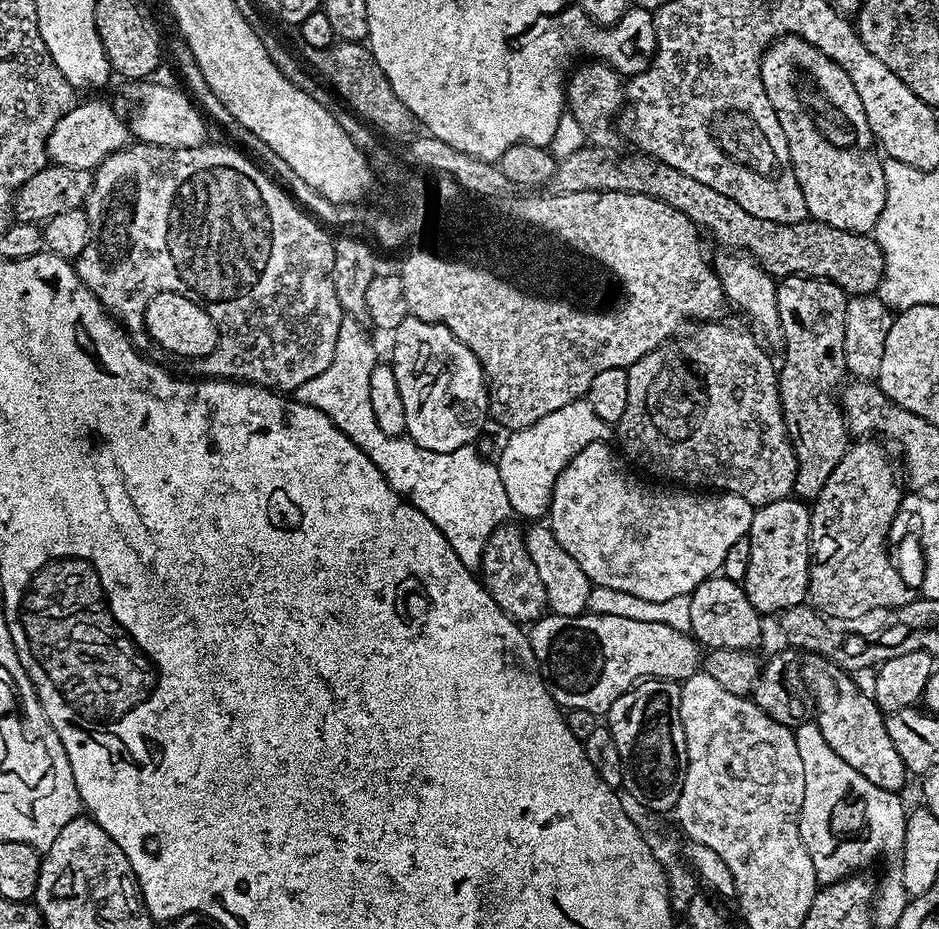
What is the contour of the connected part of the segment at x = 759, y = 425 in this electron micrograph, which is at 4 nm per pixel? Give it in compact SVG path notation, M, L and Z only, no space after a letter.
M705 323L703 326L697 327L700 329L693 336L684 336L681 340L676 338L671 342L660 344L653 352L647 352L642 358L638 358L638 362L634 362L627 368L630 395L626 398L626 414L622 414L619 424L615 425L614 428L615 435L616 432L620 435L619 451L637 469L645 468L646 471L653 472L656 476L681 476L684 480L693 480L696 483L693 485L703 486L708 490L733 492L746 498L746 502L750 502L753 506L769 504L775 500L791 497L795 486L796 452L793 450L788 437L786 422L780 405L780 381L777 365L775 363L772 365L772 360L764 353L763 346L746 329L735 328L732 324L720 323Z

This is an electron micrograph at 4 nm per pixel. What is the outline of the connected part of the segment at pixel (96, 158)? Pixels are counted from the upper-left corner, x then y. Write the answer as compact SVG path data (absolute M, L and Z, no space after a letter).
M100 100L89 104L77 103L54 126L48 139L48 159L51 163L75 168L95 169L111 152L117 152L129 143L129 125L111 108Z

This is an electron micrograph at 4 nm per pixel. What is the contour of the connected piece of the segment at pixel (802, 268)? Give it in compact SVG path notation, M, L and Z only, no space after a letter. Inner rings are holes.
M585 145L557 161L557 168L548 183L549 189L555 195L584 192L646 194L686 214L699 229L708 230L721 244L721 249L751 258L773 278L822 278L834 282L849 296L870 296L879 289L880 280L884 277L884 256L871 235L838 230L838 226L826 226L826 222L811 218L789 224L770 222L770 218L754 218L754 214L750 214L750 210L742 210L734 198L726 198L726 194L718 193L718 190L647 153L633 153L618 160L615 151Z

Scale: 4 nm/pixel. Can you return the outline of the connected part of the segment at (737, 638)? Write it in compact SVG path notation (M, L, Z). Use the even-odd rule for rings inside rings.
M723 574L703 580L690 594L691 635L705 649L740 649L751 651L758 648L762 638L762 616L751 606L743 587Z

